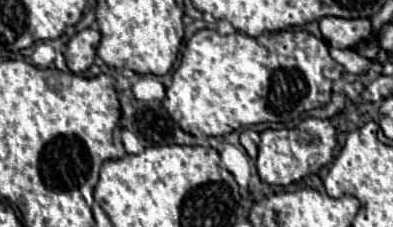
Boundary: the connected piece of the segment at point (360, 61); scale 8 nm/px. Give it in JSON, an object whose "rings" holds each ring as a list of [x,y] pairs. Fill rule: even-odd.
{"rings":[[[330,48],[330,55],[333,56],[333,60],[337,64],[341,64],[347,72],[351,74],[361,74],[361,72],[367,72],[371,62],[363,56],[359,56],[354,49],[339,49],[339,48]]]}

